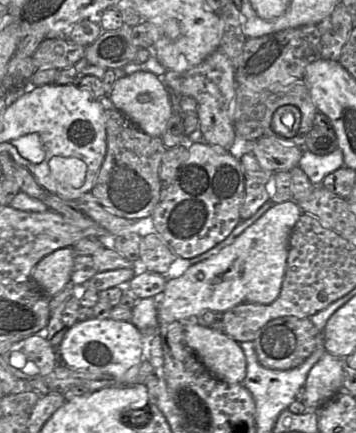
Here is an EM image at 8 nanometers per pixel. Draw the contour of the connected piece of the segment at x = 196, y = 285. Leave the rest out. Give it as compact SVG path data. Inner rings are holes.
M295 201L275 204L231 245L222 249L217 255L190 266L180 277L168 281L160 293L163 296L158 300L158 323L183 321L202 311L223 313L243 303L265 305L275 301L280 294L285 276L289 237L301 214L303 212Z

